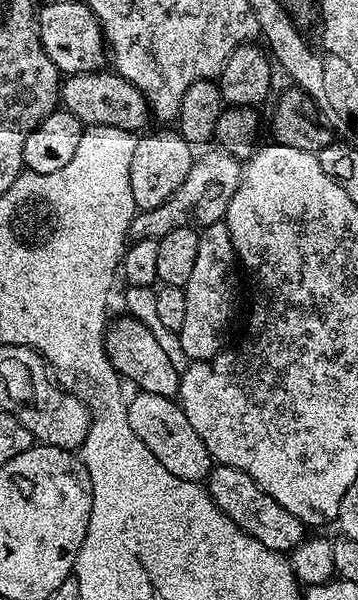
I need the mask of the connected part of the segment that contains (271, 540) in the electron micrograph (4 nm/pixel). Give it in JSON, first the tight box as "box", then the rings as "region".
{"box":[207,464,306,554],"region":[[[226,464],[210,467],[207,487],[215,506],[219,506],[219,510],[223,510],[223,514],[227,514],[227,518],[231,518],[235,526],[251,534],[251,538],[263,542],[263,546],[282,554],[289,554],[306,539],[305,523],[295,518],[291,510],[283,510],[283,506],[279,506],[279,502],[275,502],[275,498],[264,492],[250,476],[243,474],[243,470],[235,470]]]}

